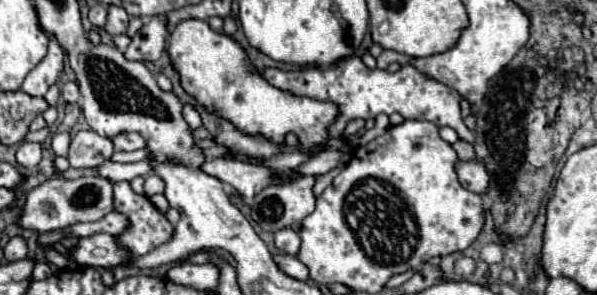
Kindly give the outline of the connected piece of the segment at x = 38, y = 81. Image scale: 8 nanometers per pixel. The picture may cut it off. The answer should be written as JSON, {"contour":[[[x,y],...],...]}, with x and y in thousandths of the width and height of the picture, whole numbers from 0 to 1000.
{"contour":[[[84,122],[80,183],[44,258],[44,271],[40,271],[40,285],[37,285],[34,305],[44,312],[44,319],[50,319],[50,325],[74,325],[80,312],[80,298],[97,271],[97,258],[104,244],[104,224],[107,224],[107,169],[94,142],[94,129]]]}

